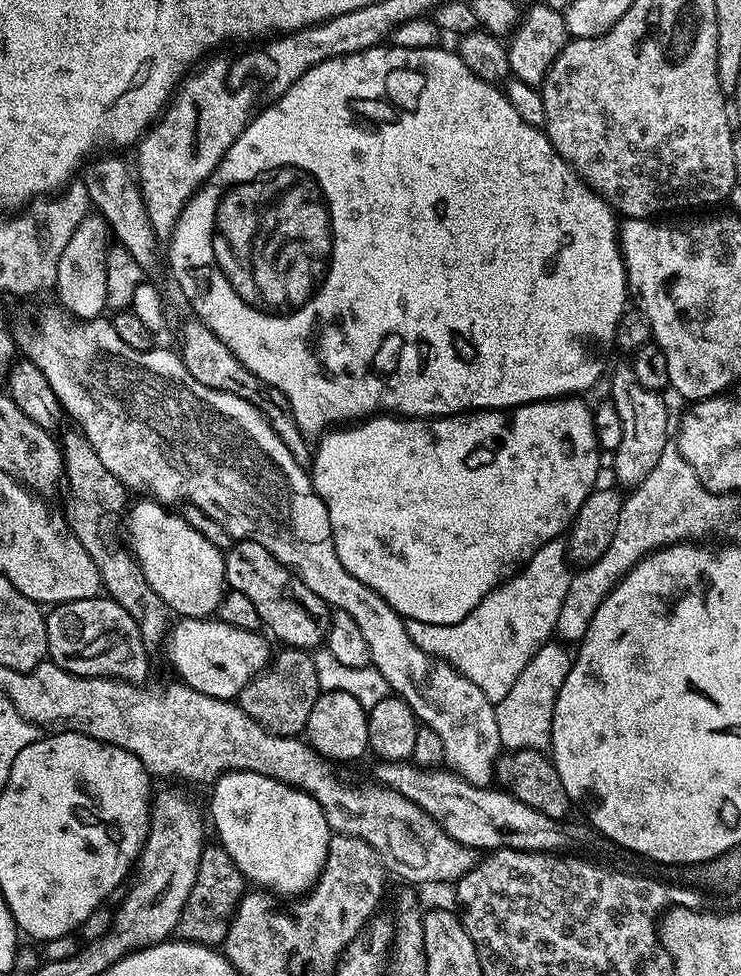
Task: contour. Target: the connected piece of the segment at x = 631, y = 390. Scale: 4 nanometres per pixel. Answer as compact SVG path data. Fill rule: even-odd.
M627 363L620 364L612 372L612 396L610 402L618 410L618 414L622 418L622 442L618 442L614 455L611 457L612 468L616 471L616 476L622 483L627 486L635 486L646 478L646 474L650 474L650 470L654 470L654 466L658 463L658 458L662 458L662 450L669 447L670 432L668 436L668 404L664 401L665 397L659 392L651 392L646 390L646 386L642 386L634 378L634 370Z

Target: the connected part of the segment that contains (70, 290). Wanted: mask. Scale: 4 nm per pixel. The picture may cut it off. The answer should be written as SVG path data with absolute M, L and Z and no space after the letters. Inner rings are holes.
M89 214L78 222L62 258L58 262L55 295L60 295L59 303L65 312L77 320L94 320L101 315L100 311L108 308L106 294L106 258L110 247L110 229L103 216ZM109 240L109 241L108 241Z

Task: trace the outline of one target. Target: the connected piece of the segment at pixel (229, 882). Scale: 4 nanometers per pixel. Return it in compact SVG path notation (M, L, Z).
M219 846L205 847L198 862L198 878L194 878L194 886L190 890L190 898L186 898L186 906L180 915L175 935L190 944L223 945L230 930L232 915L236 913L245 891L244 875L232 861L230 854L226 854L226 850Z

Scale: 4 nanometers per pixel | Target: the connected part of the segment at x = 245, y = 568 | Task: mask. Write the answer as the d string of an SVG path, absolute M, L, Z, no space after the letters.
M237 540L228 549L224 558L224 579L227 587L238 594L246 594L258 609L261 625L273 637L281 640L281 645L290 648L316 650L328 639L328 626L332 623L330 606L291 568L278 562L266 546L258 546L253 540Z

